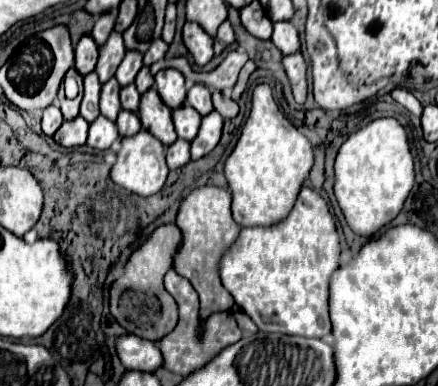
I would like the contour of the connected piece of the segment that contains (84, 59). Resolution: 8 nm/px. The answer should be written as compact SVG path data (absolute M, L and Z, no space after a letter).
M82 35L80 41L76 43L74 55L76 55L78 73L88 75L90 71L94 71L94 65L96 65L96 59L98 59L98 45L94 43L94 39L90 35Z

